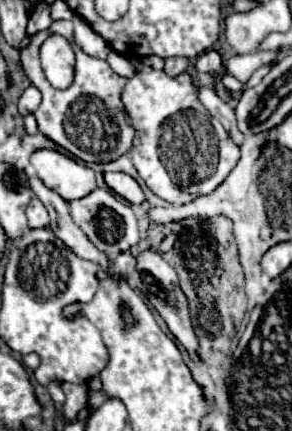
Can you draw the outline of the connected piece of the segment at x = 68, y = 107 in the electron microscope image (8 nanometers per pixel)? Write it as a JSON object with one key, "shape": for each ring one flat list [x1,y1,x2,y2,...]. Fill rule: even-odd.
{"shape":[[56,20,48,30,36,32,30,38,30,44,26,48,20,48,20,62,30,78,30,82,40,90,42,102,40,108,34,112,38,120,38,130,68,150,72,156,84,160,84,162,112,162,118,160,122,154,126,154,132,148,132,138,134,138,134,128,130,126,128,114,124,110,124,104,120,100,122,88,126,86,126,78,118,76,106,60,92,58,80,50,76,42,72,42,72,48,76,52,76,70,74,70,74,82,66,90,56,90,50,86,46,80,44,72,40,70,40,56,38,50,42,42,50,34,62,34,64,38,74,38,72,36,72,22,70,20],[104,104,104,106,100,106],[66,120,68,120,68,130,66,130],[112,124,112,136,106,132,106,128]]}

